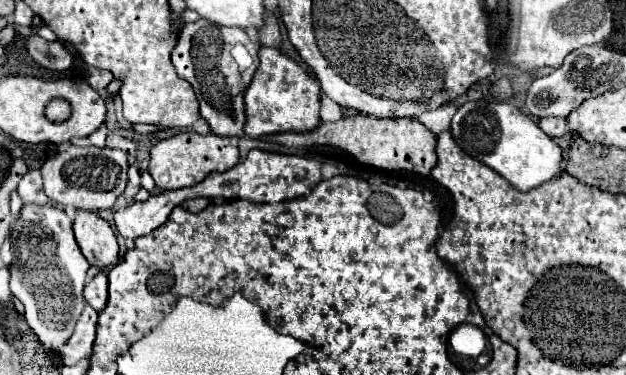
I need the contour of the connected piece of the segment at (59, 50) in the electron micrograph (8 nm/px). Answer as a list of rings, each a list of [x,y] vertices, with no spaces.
[[[30,35],[26,39],[28,55],[42,67],[52,71],[64,71],[72,63],[72,55],[58,41],[46,41],[40,35]]]

